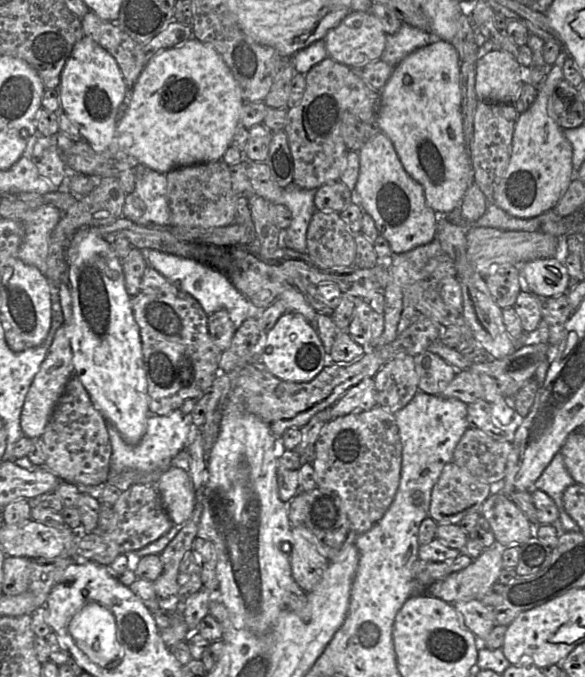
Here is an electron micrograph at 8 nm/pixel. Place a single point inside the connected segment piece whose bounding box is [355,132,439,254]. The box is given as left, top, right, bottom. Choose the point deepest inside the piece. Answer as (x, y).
(396, 202)

